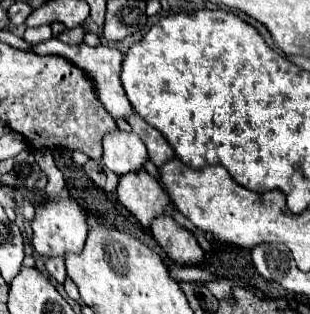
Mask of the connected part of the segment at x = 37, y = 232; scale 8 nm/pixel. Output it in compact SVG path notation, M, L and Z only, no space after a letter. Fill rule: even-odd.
M39 151L39 153L47 153L47 155L35 155L39 167L43 169L43 173L47 175L47 187L43 189L41 201L35 207L35 217L31 221L31 229L33 229L33 247L39 255L43 257L63 257L67 251L81 251L83 243L87 239L87 213L83 211L83 207L69 195L67 187L65 187L65 179L63 173L55 167L53 163L53 155L49 151Z

